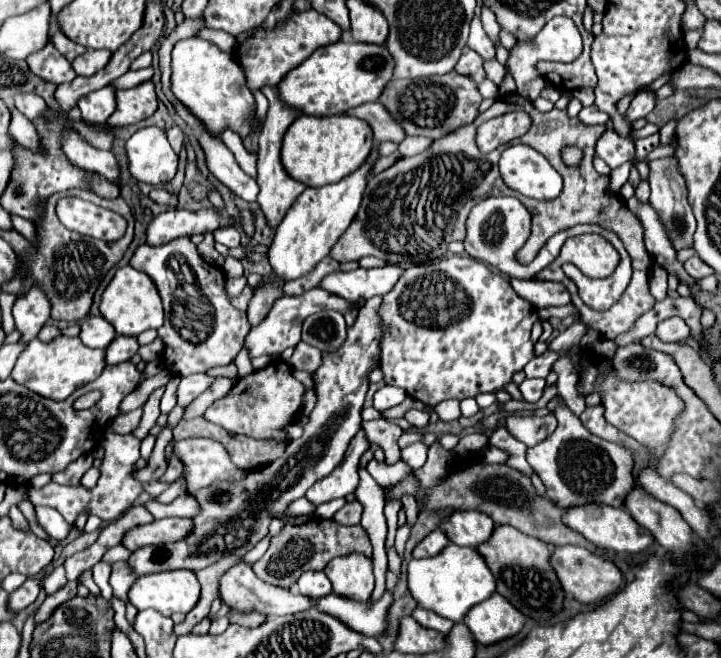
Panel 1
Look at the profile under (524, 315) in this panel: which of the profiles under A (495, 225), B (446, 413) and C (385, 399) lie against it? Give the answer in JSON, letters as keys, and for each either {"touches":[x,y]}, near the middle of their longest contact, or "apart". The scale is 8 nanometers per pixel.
{"A":{"touches":[487,264]},"B":{"touches":[447,399]},"C":{"touches":[398,387]}}

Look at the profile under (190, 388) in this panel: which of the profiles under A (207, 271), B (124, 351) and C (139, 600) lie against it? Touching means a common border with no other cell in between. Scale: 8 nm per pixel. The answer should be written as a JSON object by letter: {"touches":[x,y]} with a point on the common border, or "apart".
{"A":{"touches":[193,373]},"B":"apart","C":"apart"}

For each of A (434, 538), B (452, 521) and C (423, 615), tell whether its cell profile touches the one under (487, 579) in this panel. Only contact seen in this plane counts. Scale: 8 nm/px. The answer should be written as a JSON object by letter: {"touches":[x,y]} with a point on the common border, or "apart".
{"A":{"touches":[434,555]},"B":{"touches":[462,545]},"C":{"touches":[436,613]}}

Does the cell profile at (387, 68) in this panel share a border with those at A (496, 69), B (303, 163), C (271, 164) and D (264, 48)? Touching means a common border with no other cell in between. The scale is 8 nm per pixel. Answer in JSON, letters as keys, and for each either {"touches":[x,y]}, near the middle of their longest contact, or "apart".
{"A":"apart","B":{"touches":[322,115]},"C":{"touches":[285,102]},"D":{"touches":[308,57]}}

